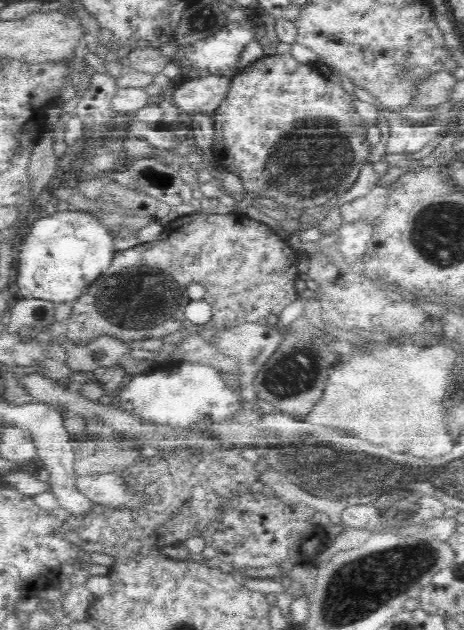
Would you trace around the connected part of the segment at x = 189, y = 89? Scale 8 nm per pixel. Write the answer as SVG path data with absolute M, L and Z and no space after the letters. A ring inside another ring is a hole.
M226 74L179 77L172 88L170 100L189 113L200 111L213 114L224 99L230 80L231 77Z

